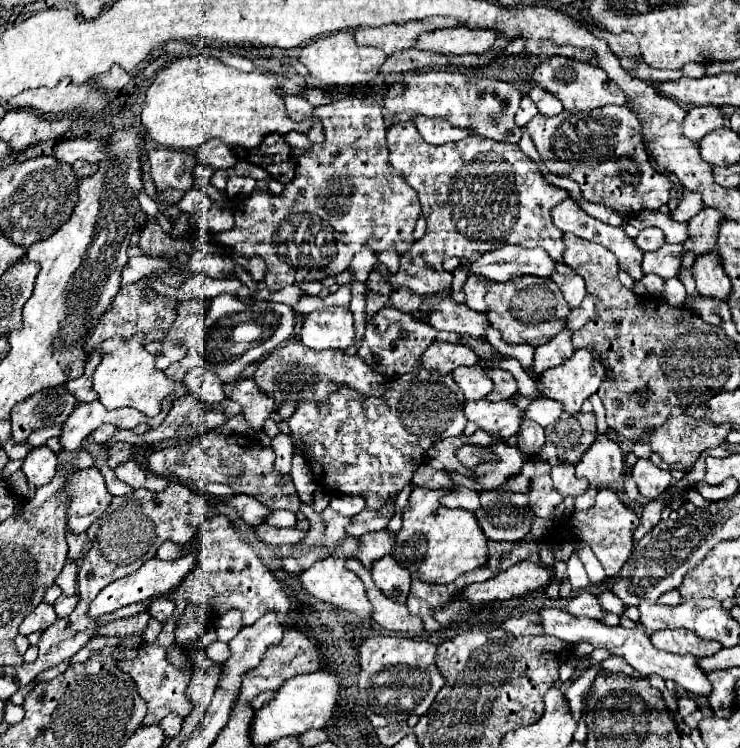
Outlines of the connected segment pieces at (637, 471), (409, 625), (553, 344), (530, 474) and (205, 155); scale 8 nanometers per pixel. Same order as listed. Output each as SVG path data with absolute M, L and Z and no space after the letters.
M640 458L634 466L634 480L638 484L638 490L644 498L654 500L660 494L664 494L672 486L672 476L668 470L658 468L650 460Z
M348 560L348 568L356 572L356 576L364 582L366 586L366 594L368 600L374 606L374 622L386 630L396 630L396 632L408 632L412 638L422 638L424 636L424 624L420 620L420 616L414 616L408 612L406 606L396 604L392 600L388 600L372 582L370 572L364 572L364 568L360 568L358 560Z
M562 330L548 344L542 344L542 346L536 348L534 364L532 364L532 370L534 370L536 376L540 376L548 368L554 368L554 366L562 364L564 360L568 360L574 354L570 338L572 338L572 332Z
M538 458L530 460L524 466L524 472L516 476L516 480L508 480L502 488L510 488L512 492L522 492L530 498L530 504L540 518L552 518L554 510L562 502L562 496L554 488L550 477L552 466Z
M208 140L208 144L202 144L198 158L210 164L214 170L228 170L238 162L234 150L230 146L224 146L220 140Z

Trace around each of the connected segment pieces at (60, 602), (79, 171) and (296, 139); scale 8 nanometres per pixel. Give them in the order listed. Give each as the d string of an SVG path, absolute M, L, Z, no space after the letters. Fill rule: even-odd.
M62 594L62 596L56 600L56 604L54 604L58 618L70 616L70 614L74 612L76 604L78 604L78 596L76 596L76 594L74 594L74 596L64 596L64 594Z
M76 162L76 164L72 164L72 168L74 168L74 174L78 178L90 176L90 174L94 174L98 170L98 166L96 164L90 164L90 162Z
M290 132L290 134L286 134L286 138L292 144L292 148L300 148L300 150L306 148L308 150L312 146L312 142L306 138L306 134L300 134L300 132Z

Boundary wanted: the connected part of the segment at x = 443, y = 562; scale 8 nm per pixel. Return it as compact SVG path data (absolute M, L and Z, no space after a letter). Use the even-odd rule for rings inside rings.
M414 488L408 506L402 510L402 528L396 536L394 560L416 572L422 582L430 584L450 584L460 574L480 568L488 562L486 558L486 536L480 532L476 518L468 510L450 510L438 504L438 500L448 494L448 490L428 490Z

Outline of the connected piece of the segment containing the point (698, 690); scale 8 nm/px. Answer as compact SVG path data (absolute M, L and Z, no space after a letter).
M546 608L540 612L542 616L542 626L544 626L544 632L550 634L550 636L556 636L568 644L578 644L578 642L588 642L592 644L594 648L604 648L608 652L612 652L614 656L620 656L624 658L634 670L642 672L642 676L650 676L650 674L656 674L664 680L672 680L674 684L682 686L684 690L688 692L694 692L698 696L708 696L710 692L710 684L708 684L708 678L704 672L700 672L700 668L696 668L696 658L694 656L688 656L688 654L670 654L670 652L662 652L658 648L652 646L648 634L634 626L634 628L622 628L622 626L606 626L604 622L600 620L584 620L584 618L576 618L568 612L562 612L562 610L556 610L556 608Z

